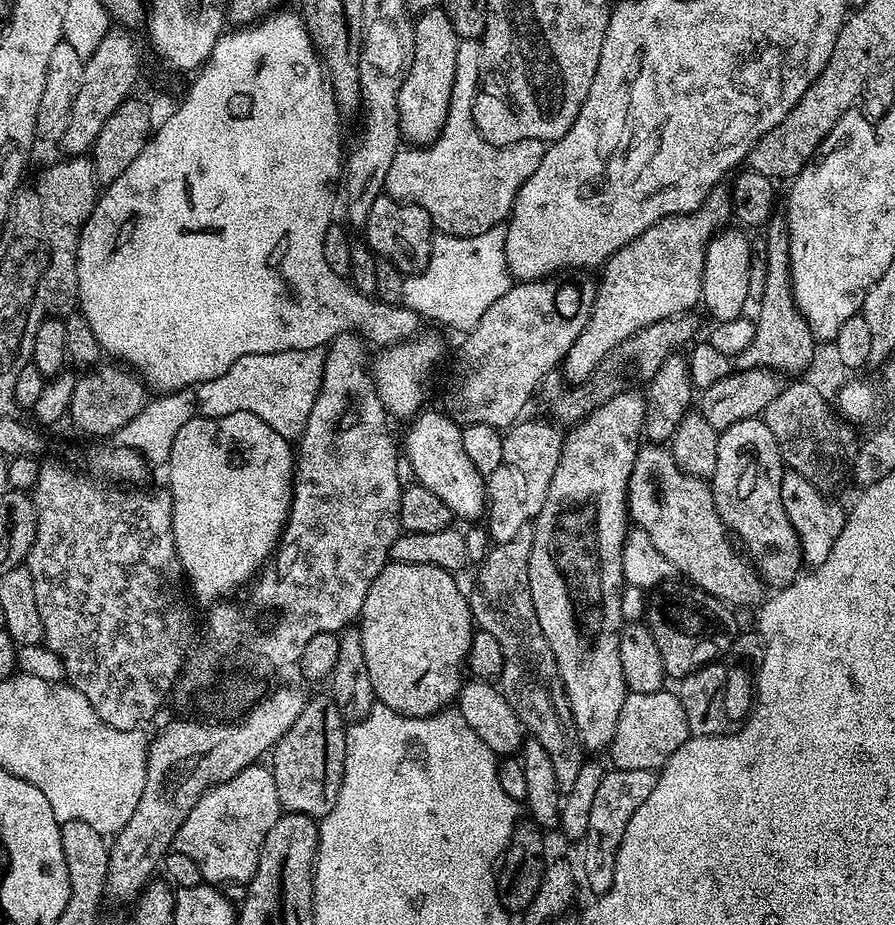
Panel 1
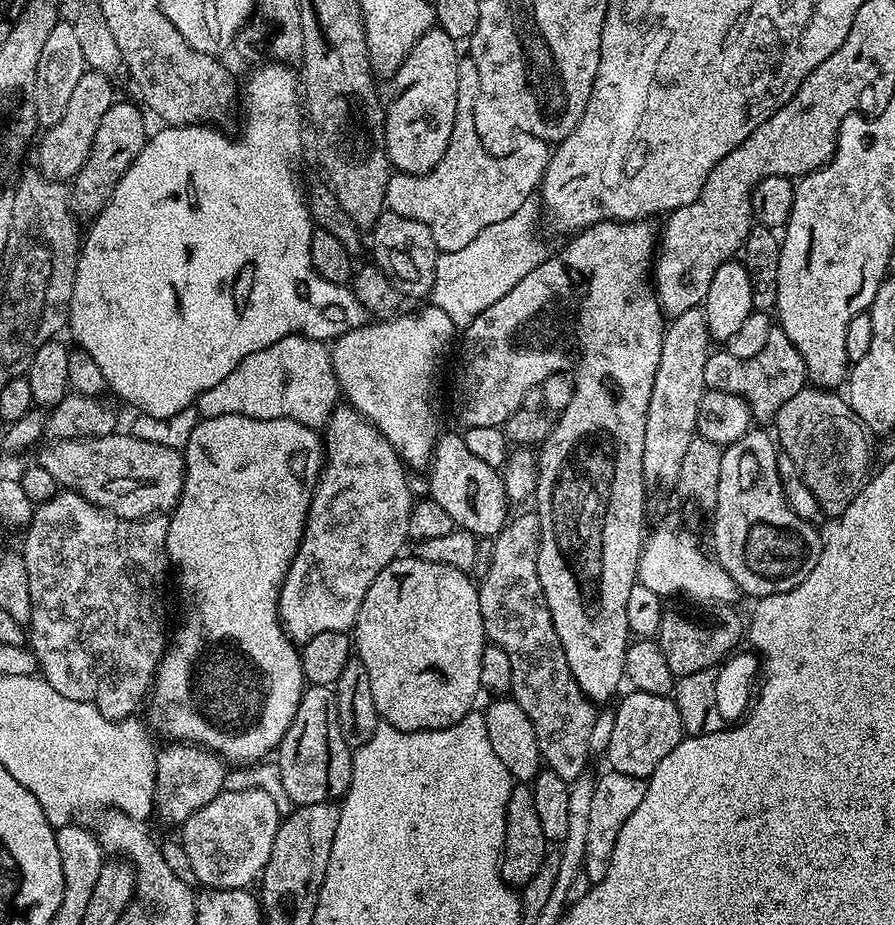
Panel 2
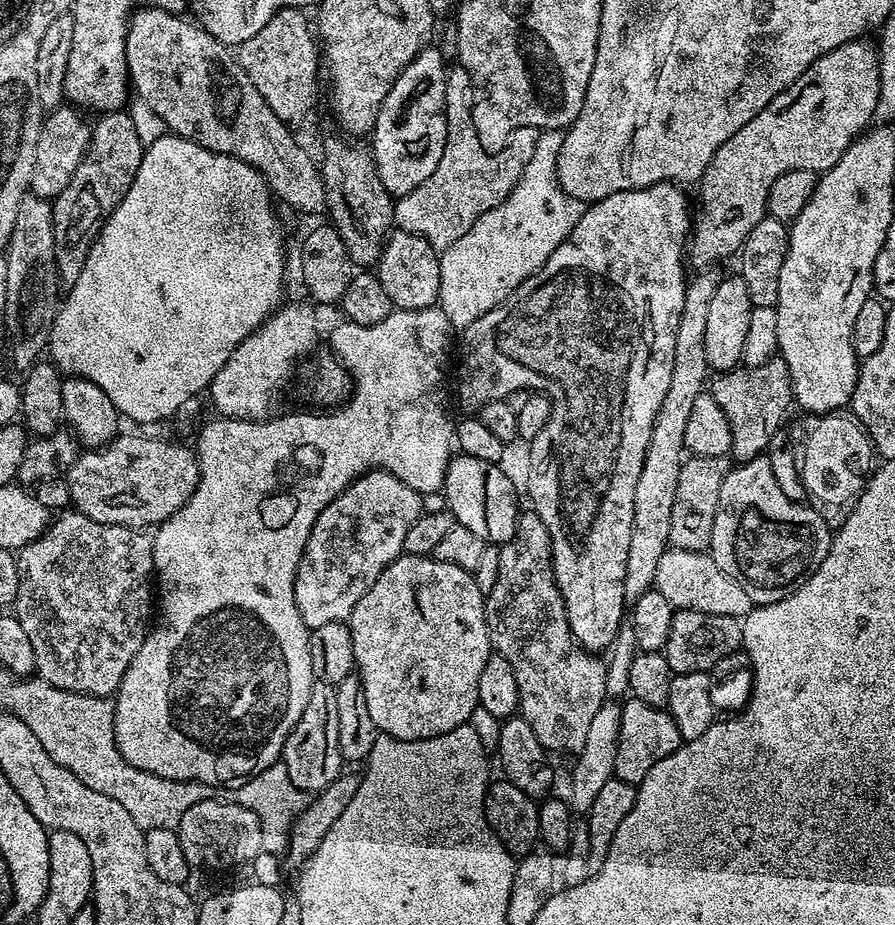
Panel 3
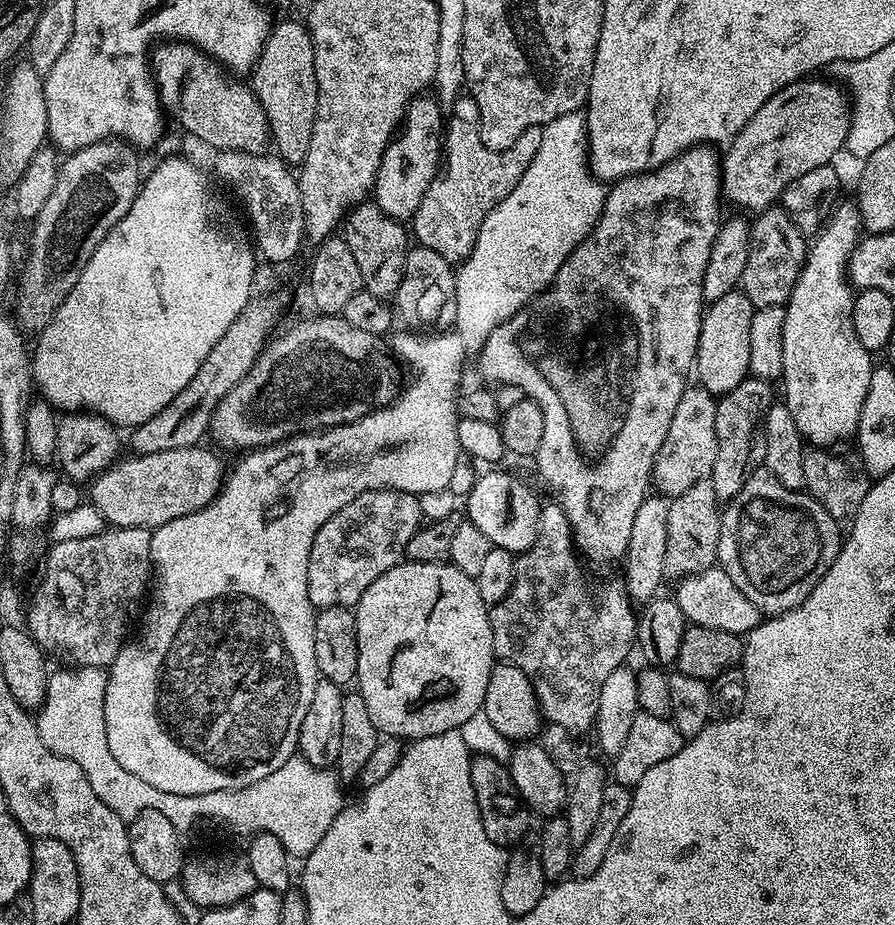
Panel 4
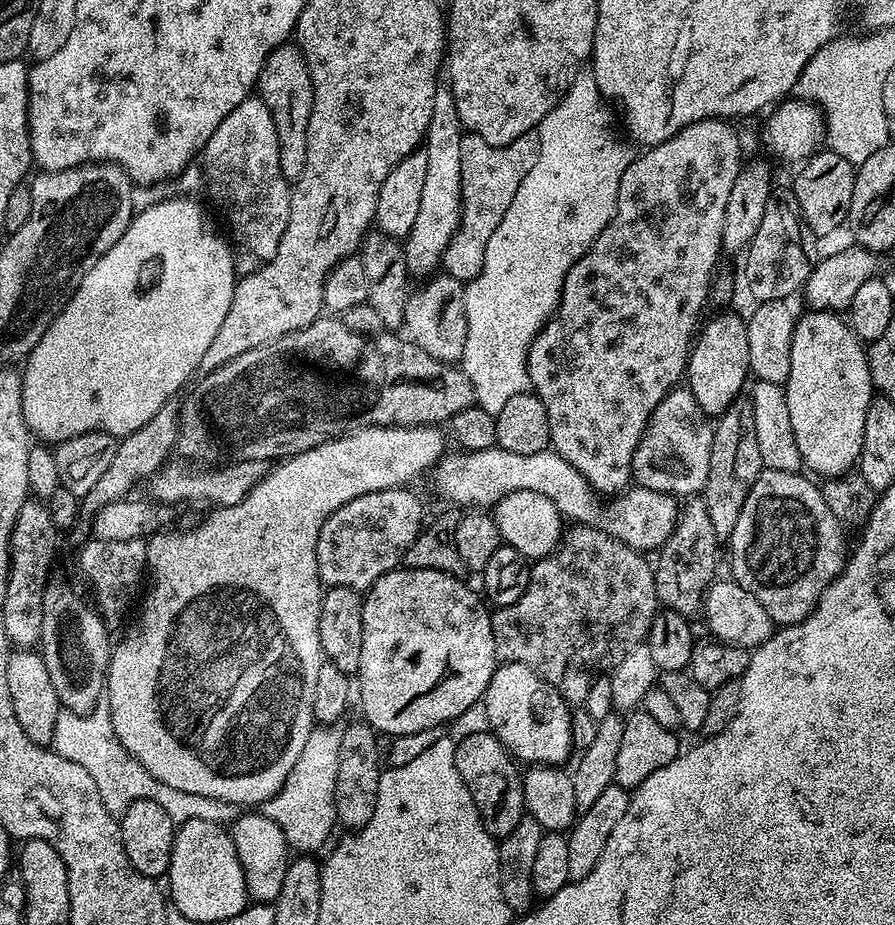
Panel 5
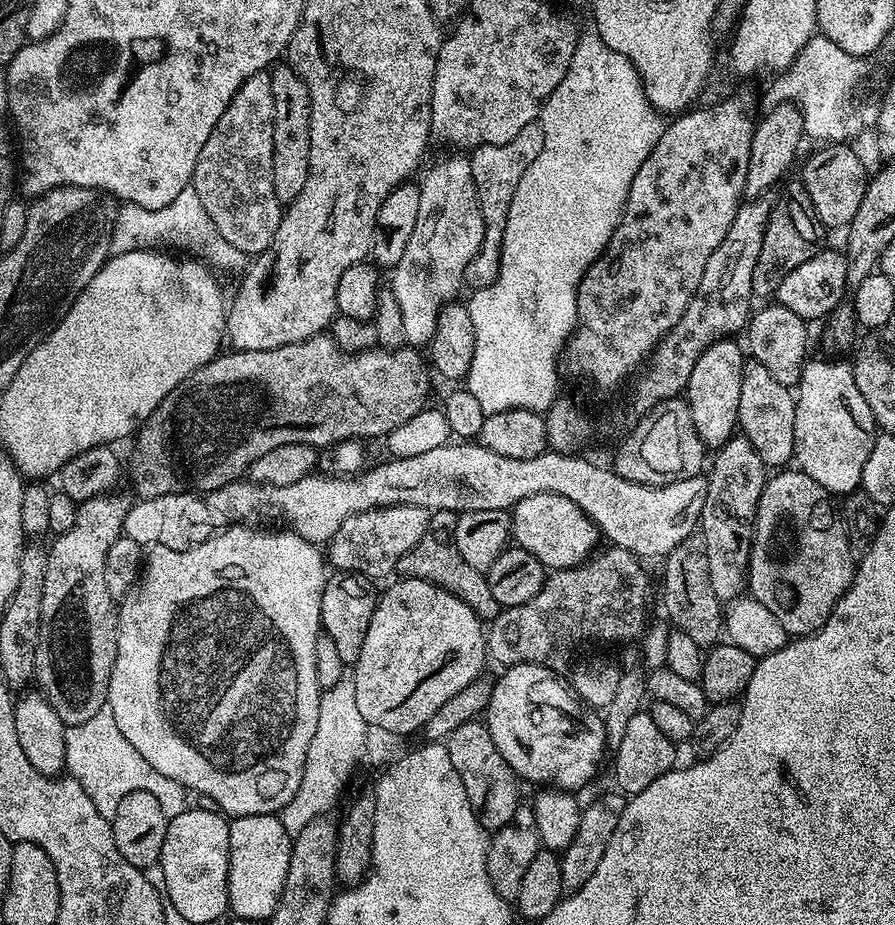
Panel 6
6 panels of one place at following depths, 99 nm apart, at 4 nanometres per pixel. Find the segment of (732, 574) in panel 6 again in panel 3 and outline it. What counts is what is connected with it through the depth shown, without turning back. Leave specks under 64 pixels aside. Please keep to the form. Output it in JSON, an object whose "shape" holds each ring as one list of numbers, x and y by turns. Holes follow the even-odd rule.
{"shape":[[773,358,767,364,760,364,756,368,737,366,725,371,721,376,724,377,710,388,710,395,718,402,730,422,730,456,731,459,736,459,737,465,741,465,761,455,767,449,772,433,781,427,780,416,786,415,788,407,793,407,794,404,794,377,780,358]]}

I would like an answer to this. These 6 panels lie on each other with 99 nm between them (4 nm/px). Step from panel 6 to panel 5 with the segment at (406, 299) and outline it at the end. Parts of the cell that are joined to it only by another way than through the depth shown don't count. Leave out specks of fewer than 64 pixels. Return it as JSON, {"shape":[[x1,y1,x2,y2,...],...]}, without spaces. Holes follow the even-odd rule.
{"shape":[[447,86,437,87,428,135,422,144,422,151,426,154,426,183,422,189,422,206,418,206,418,218,403,241,406,266,413,277,431,277,441,267,446,246,460,228,462,138,465,135,452,89]]}

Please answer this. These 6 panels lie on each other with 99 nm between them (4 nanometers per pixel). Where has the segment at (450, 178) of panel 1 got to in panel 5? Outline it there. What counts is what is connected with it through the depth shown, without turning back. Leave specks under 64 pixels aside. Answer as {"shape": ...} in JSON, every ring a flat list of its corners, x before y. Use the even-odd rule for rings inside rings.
{"shape":[[533,130,514,138,514,142,495,148,477,136,466,134,462,138,462,210,460,211,460,228,452,241,446,246,442,268,455,280,467,282,482,270,486,258,486,242,490,234,502,222,522,178,530,174,534,162,538,162,538,150,542,150,539,131]]}

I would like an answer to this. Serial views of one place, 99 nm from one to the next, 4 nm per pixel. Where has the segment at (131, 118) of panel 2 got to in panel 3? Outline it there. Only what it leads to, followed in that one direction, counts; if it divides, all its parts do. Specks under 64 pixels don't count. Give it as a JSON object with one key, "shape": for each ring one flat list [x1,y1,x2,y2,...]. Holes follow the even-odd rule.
{"shape":[[124,110,105,112,97,119,100,121,92,124,92,140,78,170,74,170,74,178,70,178,66,190,51,201,56,275,61,285,78,282,78,274,82,274,92,243,112,211,122,202,126,190,130,190,134,174,138,174,146,144,140,141,140,132,126,113]]}

